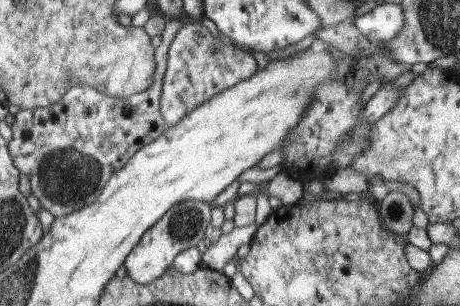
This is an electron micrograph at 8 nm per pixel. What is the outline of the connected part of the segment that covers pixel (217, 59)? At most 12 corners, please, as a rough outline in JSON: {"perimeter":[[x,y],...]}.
{"perimeter":[[201,22],[169,47],[166,127],[249,80],[256,62]]}

